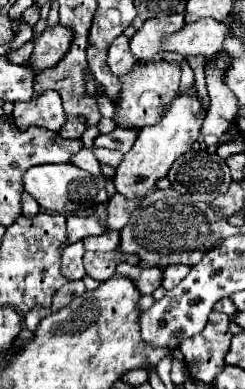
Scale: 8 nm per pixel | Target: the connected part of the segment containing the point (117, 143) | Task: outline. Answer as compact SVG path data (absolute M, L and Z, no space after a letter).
M116 127L112 133L106 133L106 135L98 135L94 139L94 145L96 147L106 147L106 149L118 149L122 153L128 153L130 147L134 145L136 141L136 133L132 129L120 129Z

